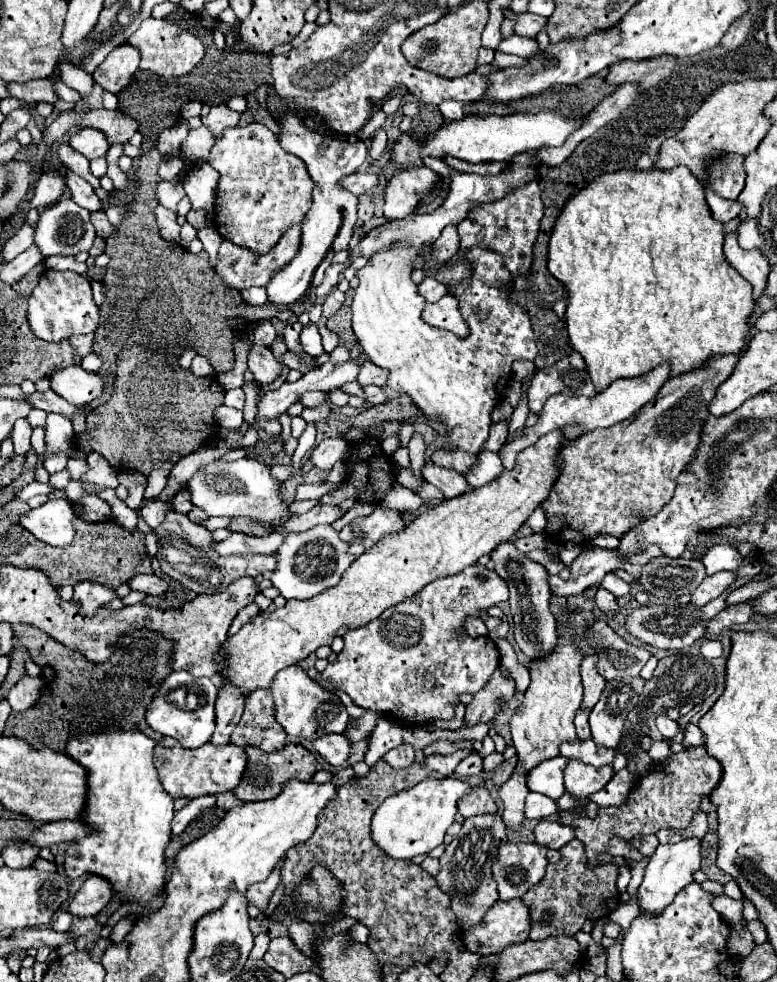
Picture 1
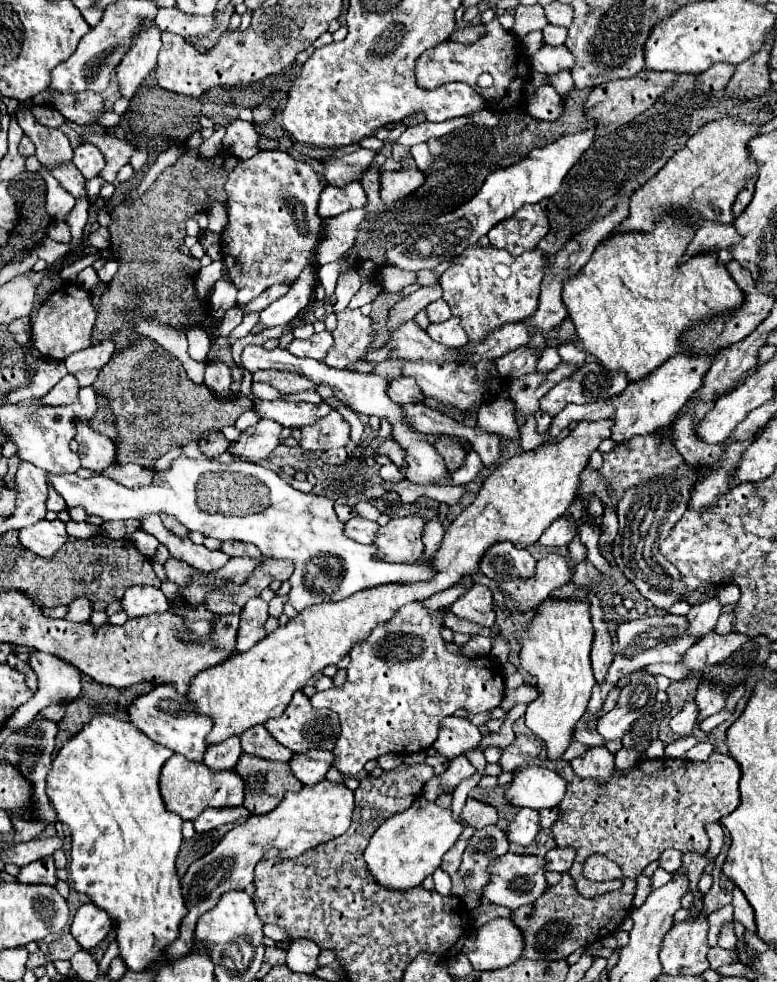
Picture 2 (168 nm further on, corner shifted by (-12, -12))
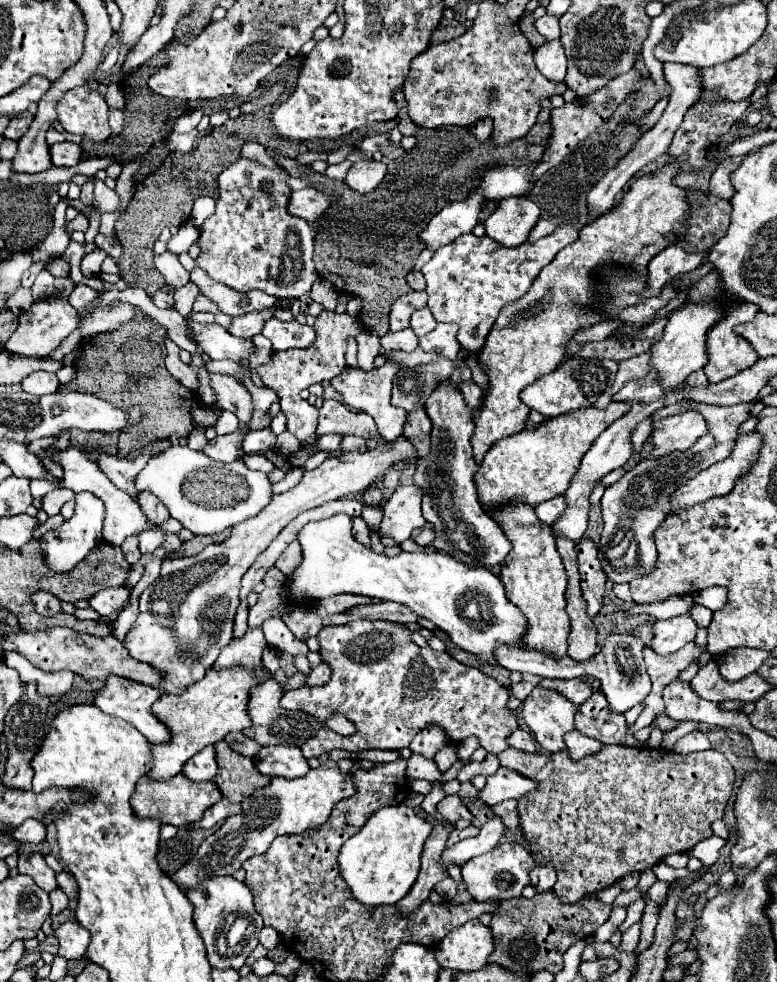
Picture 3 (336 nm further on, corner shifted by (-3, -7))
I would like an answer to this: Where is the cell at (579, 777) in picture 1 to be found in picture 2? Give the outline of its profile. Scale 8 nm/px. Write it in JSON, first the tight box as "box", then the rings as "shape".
{"box":[570,747,616,785],"shape":[[[606,747],[598,749],[588,749],[584,757],[578,757],[576,761],[570,761],[574,773],[582,779],[594,779],[600,785],[612,779],[616,765],[614,765],[614,755]]]}

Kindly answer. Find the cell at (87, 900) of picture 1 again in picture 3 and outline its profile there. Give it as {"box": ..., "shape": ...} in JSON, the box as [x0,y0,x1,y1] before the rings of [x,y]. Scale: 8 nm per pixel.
{"box":[55,920,89,960],"shape":[[[69,920],[61,924],[55,930],[55,936],[59,938],[59,956],[65,960],[81,960],[85,956],[87,944],[89,944],[89,932],[85,928],[79,928],[75,920]]]}

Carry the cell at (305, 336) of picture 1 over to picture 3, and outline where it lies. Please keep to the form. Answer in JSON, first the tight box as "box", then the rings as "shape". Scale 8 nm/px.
{"box":[261,316,315,350],"shape":[[[273,316],[265,322],[261,334],[271,340],[273,350],[291,350],[291,348],[311,346],[315,330],[307,324],[299,324],[297,320],[283,322]]]}

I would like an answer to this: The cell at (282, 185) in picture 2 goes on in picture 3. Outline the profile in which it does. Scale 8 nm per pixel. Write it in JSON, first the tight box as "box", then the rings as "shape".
{"box":[197,158,319,300],"shape":[[[241,158],[219,174],[221,198],[217,200],[215,214],[203,222],[201,238],[197,240],[201,250],[197,256],[197,266],[213,280],[219,280],[239,292],[263,290],[275,298],[289,300],[311,290],[313,282],[319,278],[313,262],[313,232],[305,220],[287,216],[287,208],[283,208],[283,204],[287,202],[287,192],[291,190],[285,184],[285,178],[289,178],[289,174],[283,168],[265,168],[247,158]]]}

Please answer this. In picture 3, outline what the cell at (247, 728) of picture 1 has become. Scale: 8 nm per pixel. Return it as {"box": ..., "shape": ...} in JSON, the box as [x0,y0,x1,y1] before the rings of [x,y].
{"box":[225,732,261,758],"shape":[[[231,732],[231,736],[225,736],[225,742],[229,744],[231,750],[235,750],[247,758],[255,758],[255,752],[259,752],[259,748],[261,748],[259,744],[255,744],[255,740],[243,736],[241,732]]]}

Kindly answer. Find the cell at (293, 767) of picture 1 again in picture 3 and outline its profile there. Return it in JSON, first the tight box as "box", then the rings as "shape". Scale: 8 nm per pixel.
{"box":[213,740,271,804],"shape":[[[225,740],[215,744],[215,758],[219,770],[213,782],[217,784],[219,792],[231,802],[239,804],[243,798],[251,796],[253,790],[263,788],[267,782],[271,782],[269,776],[255,772],[255,764],[251,758],[233,752]]]}

